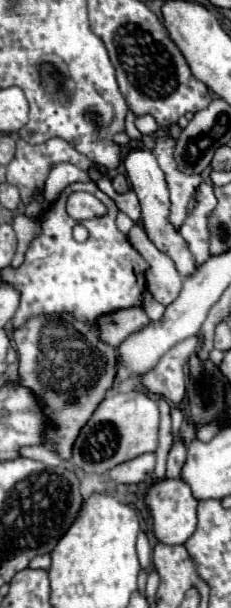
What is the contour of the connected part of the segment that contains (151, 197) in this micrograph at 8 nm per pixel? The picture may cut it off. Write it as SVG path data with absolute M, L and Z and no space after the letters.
M135 149L125 157L125 169L127 169L131 189L137 193L139 203L141 203L141 223L143 223L147 237L153 241L153 245L161 253L165 253L173 259L173 263L181 275L193 275L197 271L197 263L195 263L195 257L191 255L185 239L179 235L179 231L169 221L169 205L171 205L169 203L169 187L165 181L165 173L157 165L157 159L147 149Z

